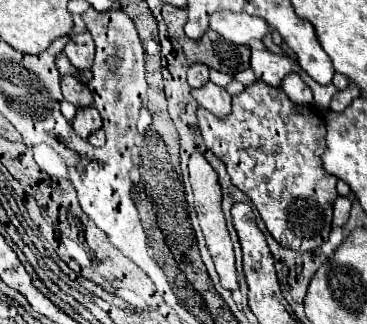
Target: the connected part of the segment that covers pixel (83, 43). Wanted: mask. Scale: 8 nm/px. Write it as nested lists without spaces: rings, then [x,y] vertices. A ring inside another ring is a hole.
[[[72,33],[66,47],[66,57],[76,69],[90,69],[94,61],[94,41],[90,33]]]

